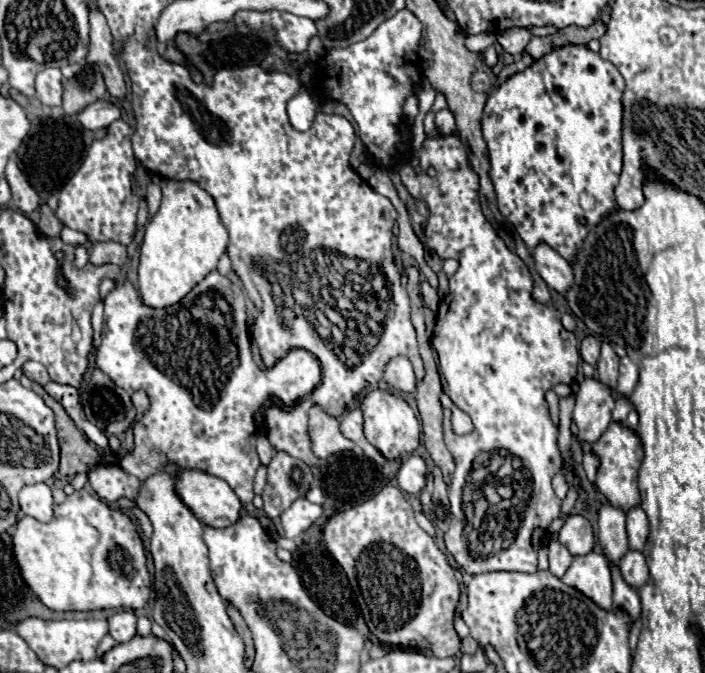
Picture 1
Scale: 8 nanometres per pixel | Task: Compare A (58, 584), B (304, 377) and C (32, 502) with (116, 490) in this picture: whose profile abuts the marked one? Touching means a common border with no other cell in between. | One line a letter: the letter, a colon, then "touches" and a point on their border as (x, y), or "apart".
A: touches (98, 495)
B: touches (128, 473)
C: apart

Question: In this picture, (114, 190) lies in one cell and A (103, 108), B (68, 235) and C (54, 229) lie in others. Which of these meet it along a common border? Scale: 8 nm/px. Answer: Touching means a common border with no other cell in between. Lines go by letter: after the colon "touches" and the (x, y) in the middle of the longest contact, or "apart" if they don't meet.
A: touches (113, 121)
B: touches (79, 230)
C: touches (58, 218)

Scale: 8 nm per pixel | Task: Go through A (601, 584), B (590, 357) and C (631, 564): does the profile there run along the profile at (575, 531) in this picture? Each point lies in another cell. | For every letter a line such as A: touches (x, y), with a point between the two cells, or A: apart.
A: touches (584, 554)
B: apart
C: apart

